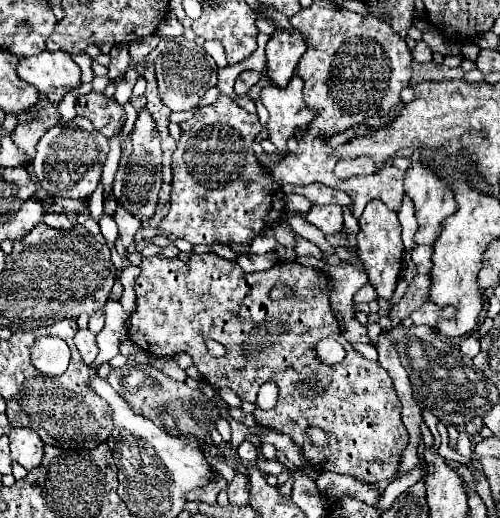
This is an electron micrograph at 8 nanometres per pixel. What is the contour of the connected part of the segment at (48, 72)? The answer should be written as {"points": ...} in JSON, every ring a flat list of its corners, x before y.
{"points":[[42,51,34,57,26,57,18,63,16,73,42,95,54,91,56,87,80,87,80,69,64,51]]}

